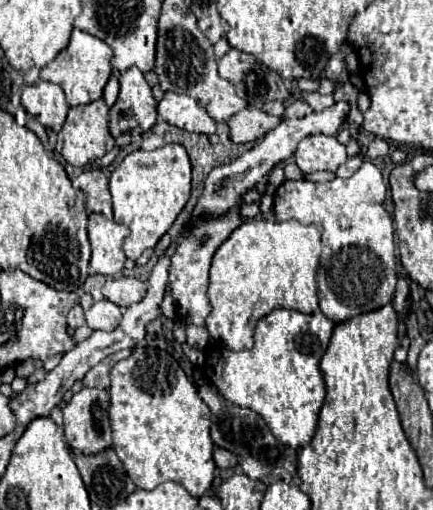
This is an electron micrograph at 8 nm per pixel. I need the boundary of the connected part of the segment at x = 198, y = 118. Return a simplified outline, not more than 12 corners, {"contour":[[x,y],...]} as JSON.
{"contour":[[165,93],[157,113],[191,133],[215,133],[215,121],[187,95]]}

